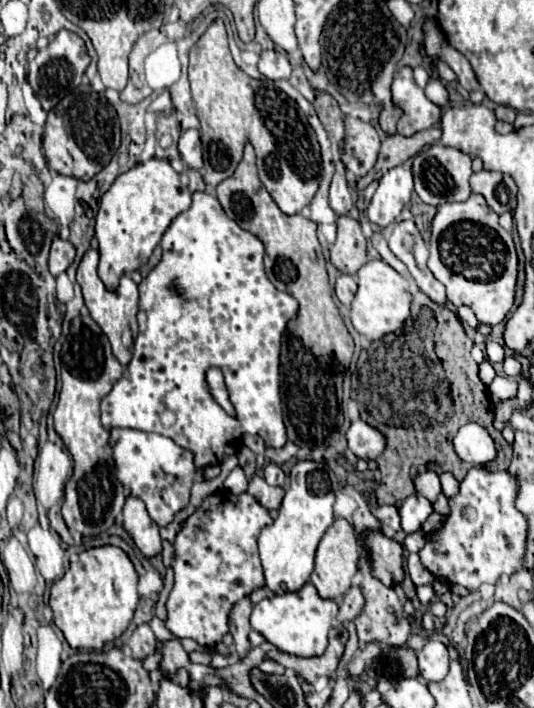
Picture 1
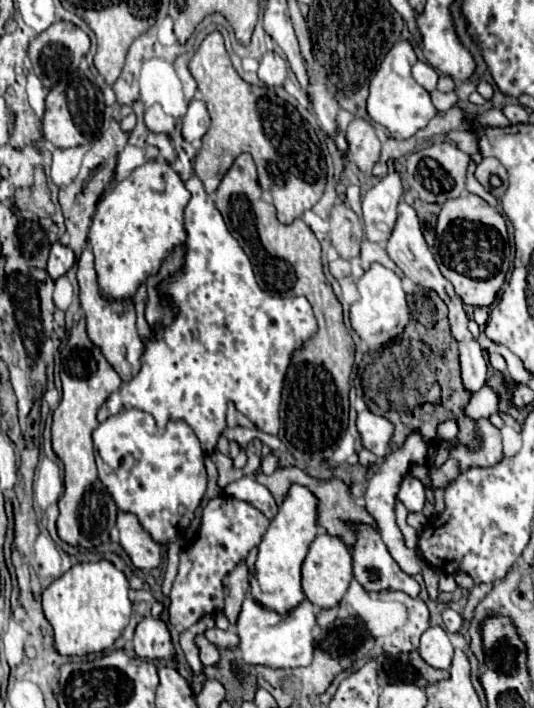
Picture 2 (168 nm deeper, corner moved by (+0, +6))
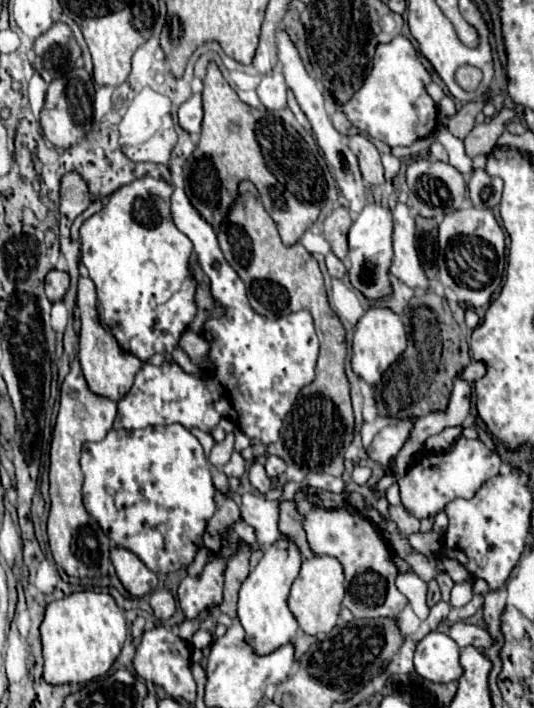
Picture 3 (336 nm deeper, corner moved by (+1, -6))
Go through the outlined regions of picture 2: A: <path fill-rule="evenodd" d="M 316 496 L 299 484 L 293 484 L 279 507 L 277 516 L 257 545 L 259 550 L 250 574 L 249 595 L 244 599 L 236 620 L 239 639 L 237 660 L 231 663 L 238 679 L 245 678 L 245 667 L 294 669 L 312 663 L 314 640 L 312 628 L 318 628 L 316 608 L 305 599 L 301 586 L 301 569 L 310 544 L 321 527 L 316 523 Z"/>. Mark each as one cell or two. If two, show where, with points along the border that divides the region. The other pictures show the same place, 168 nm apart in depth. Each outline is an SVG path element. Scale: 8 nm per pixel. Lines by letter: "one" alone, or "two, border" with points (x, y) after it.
A: two, border (250, 594), (263, 608), (280, 614), (287, 613), (304, 598)

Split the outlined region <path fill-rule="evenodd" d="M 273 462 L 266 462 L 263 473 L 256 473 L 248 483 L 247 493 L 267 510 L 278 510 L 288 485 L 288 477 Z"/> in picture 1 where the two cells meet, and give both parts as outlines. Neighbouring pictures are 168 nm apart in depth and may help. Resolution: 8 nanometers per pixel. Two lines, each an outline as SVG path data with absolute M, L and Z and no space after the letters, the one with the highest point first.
M266 462L262 475L269 485L285 489L288 485L288 477L280 467L273 462Z
M261 473L254 474L251 479L248 483L247 493L254 496L257 502L260 502L267 510L278 510L285 489L269 485Z

